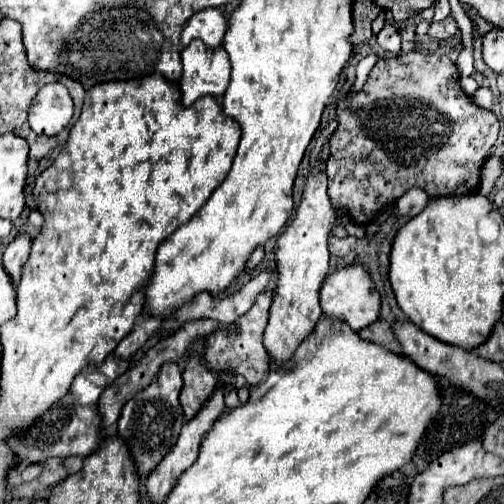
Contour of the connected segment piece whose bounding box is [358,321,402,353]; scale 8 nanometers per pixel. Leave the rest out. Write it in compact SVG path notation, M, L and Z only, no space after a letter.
M376 321L368 327L364 327L362 331L358 331L358 335L370 343L376 343L376 345L382 345L384 349L388 351L394 351L394 353L402 353L394 333L392 333L392 327L388 321Z

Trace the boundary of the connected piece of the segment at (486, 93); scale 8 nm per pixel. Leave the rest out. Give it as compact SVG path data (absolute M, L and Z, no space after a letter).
M480 87L474 95L472 95L472 101L476 107L480 109L490 109L492 107L492 91L488 87Z

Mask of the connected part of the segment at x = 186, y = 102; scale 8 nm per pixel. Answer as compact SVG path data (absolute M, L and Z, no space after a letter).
M194 41L182 49L182 105L190 107L204 95L222 97L230 83L230 63L222 47L210 49L202 41Z

